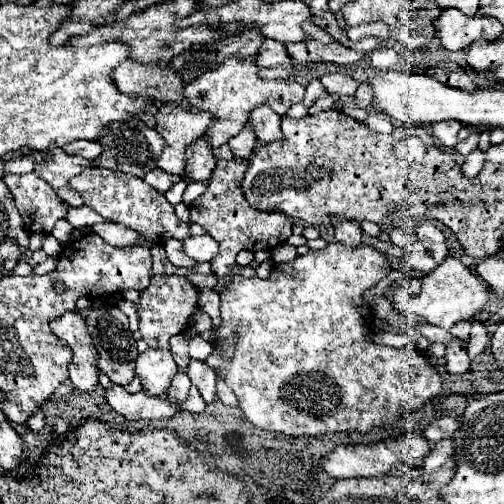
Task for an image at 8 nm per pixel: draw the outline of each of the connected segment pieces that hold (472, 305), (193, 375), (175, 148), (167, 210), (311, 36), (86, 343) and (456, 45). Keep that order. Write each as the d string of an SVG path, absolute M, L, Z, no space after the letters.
M449 256L443 264L439 264L435 270L425 274L421 278L421 294L417 298L407 298L407 290L395 292L393 300L395 306L405 314L405 316L421 316L425 322L441 326L445 330L451 330L459 320L471 320L475 314L485 310L485 304L489 302L489 288L481 280L479 274L471 272L469 266L465 266L459 258Z
M191 360L187 374L189 374L193 386L197 386L197 390L201 392L203 400L205 400L207 404L213 404L213 402L217 400L217 388L215 388L217 376L215 376L215 372L213 372L205 362L201 362L201 360Z
M175 102L161 104L155 114L155 130L165 138L167 144L159 156L159 168L169 174L183 176L187 166L187 146L205 134L211 118L211 112L191 112Z
M87 168L85 172L81 172L81 176L71 178L71 188L75 188L83 196L85 204L93 208L97 214L101 214L111 222L119 222L137 230L139 234L143 234L147 240L155 244L165 244L169 238L185 240L191 236L189 222L177 218L165 194L155 192L141 178L123 176L119 172L111 172L109 168Z
M303 24L307 28L307 40L297 44L287 44L289 56L293 56L293 62L309 64L309 62L335 62L335 64L355 64L365 54L361 50L347 48L339 44L335 38L331 38L329 32L319 28L317 24Z
M67 312L59 320L51 322L51 330L63 338L71 350L73 360L69 364L69 378L81 392L91 392L99 384L99 366L97 362L97 350L93 344L93 338L89 334L87 322L77 312Z
M445 8L435 20L441 46L447 50L461 50L475 40L495 40L503 34L503 24L491 16L467 16L457 8Z

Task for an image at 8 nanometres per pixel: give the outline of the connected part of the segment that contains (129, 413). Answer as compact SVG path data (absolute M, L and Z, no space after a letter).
M113 386L113 390L105 390L105 396L107 396L107 402L129 420L139 420L139 418L161 420L181 412L177 404L171 404L163 396L151 396L147 390L129 394L125 388Z

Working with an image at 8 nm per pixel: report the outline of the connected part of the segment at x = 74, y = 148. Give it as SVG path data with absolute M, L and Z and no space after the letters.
M77 140L77 142L67 144L63 150L67 150L69 154L79 154L83 158L95 160L101 154L101 144L95 140Z

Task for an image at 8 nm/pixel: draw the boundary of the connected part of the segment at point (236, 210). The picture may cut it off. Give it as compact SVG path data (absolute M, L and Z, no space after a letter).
M219 160L215 172L207 182L207 190L191 206L191 222L201 224L219 244L219 254L211 262L211 268L217 276L227 276L235 264L239 250L275 250L291 236L291 222L283 214L269 214L253 208L243 194L243 176L249 166L249 160Z

